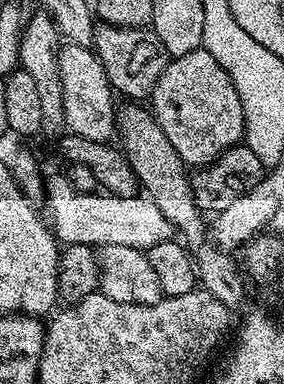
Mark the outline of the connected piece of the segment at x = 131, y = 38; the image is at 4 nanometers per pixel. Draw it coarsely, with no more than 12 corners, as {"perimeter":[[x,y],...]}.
{"perimeter":[[100,22],[93,50],[112,88],[150,96],[169,62],[155,32]]}

